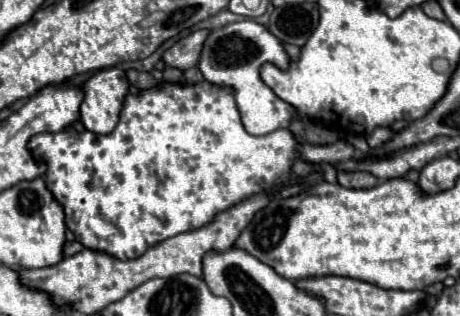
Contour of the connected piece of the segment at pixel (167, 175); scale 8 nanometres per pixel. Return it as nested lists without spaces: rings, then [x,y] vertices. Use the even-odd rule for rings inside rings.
[[[201,81],[195,85],[181,85],[181,83],[163,83],[163,85],[155,85],[151,89],[143,89],[137,95],[127,93],[123,99],[123,109],[119,115],[119,123],[117,127],[109,133],[109,135],[97,135],[91,131],[83,131],[77,133],[75,129],[65,129],[59,133],[39,133],[33,135],[27,143],[29,151],[33,153],[35,163],[45,163],[47,171],[45,171],[45,183],[47,189],[53,193],[53,199],[63,207],[65,211],[65,227],[69,231],[73,231],[75,239],[85,247],[85,249],[95,249],[101,253],[111,253],[113,257],[119,257],[121,261],[129,261],[135,257],[141,257],[149,247],[165,241],[167,237],[175,237],[179,233],[187,233],[193,229],[201,229],[205,225],[209,225],[213,221],[213,217],[221,211],[227,211],[229,207],[237,205],[239,201],[249,199],[251,195],[269,191],[273,185],[285,183],[291,177],[291,165],[295,159],[303,159],[307,163],[343,163],[353,159],[353,147],[345,141],[337,141],[333,145],[311,145],[311,143],[301,143],[295,139],[295,135],[289,129],[277,129],[269,135],[261,135],[261,137],[253,137],[245,131],[241,117],[239,117],[239,109],[235,105],[235,97],[233,91],[229,87],[219,87],[213,85],[209,81]]]

